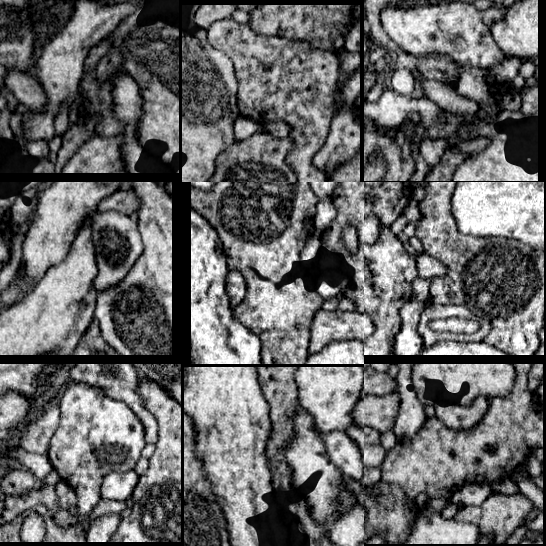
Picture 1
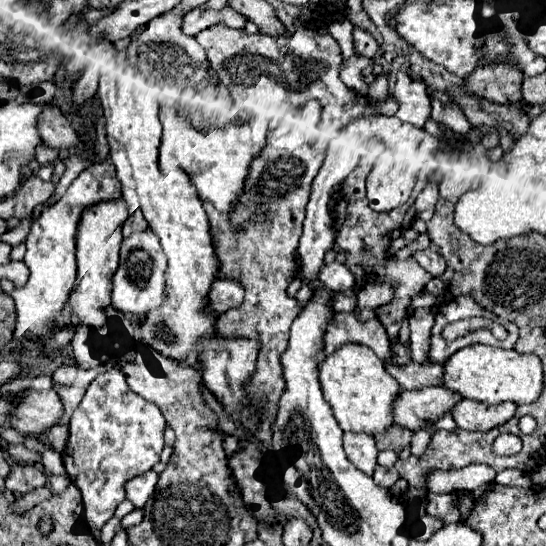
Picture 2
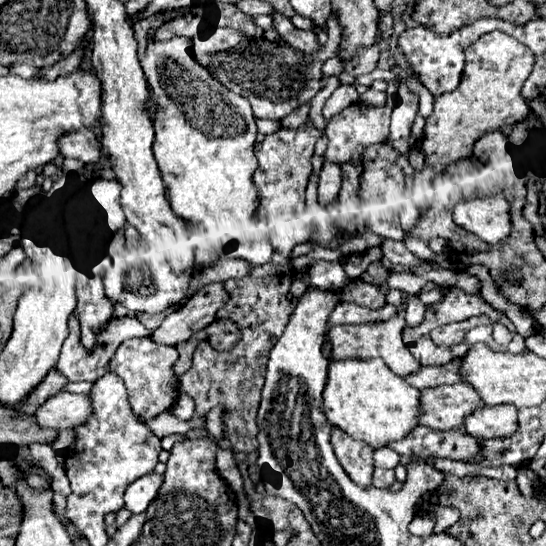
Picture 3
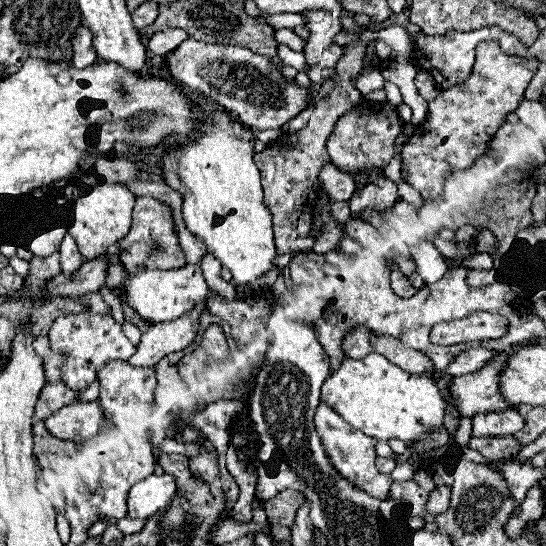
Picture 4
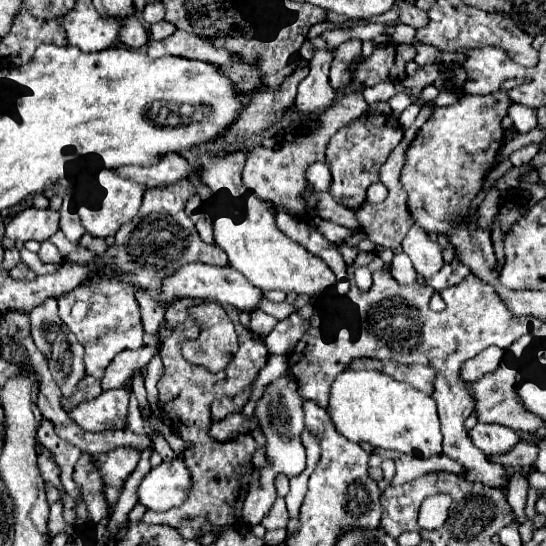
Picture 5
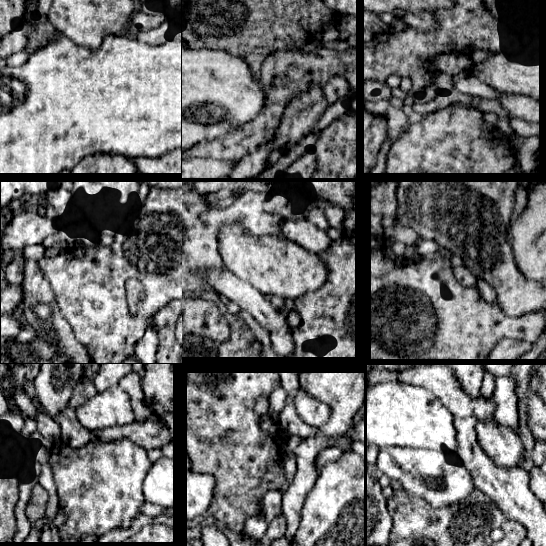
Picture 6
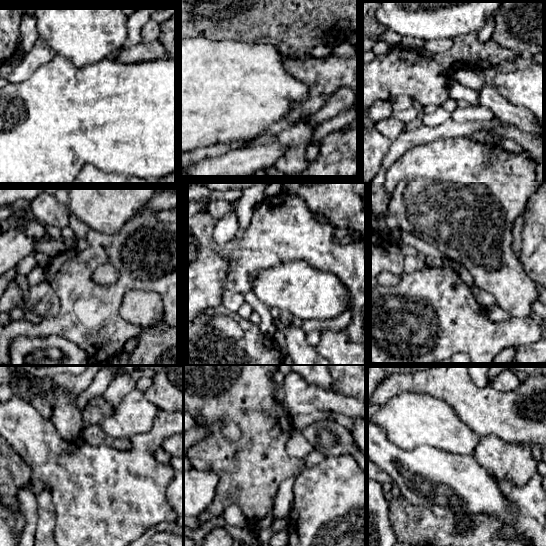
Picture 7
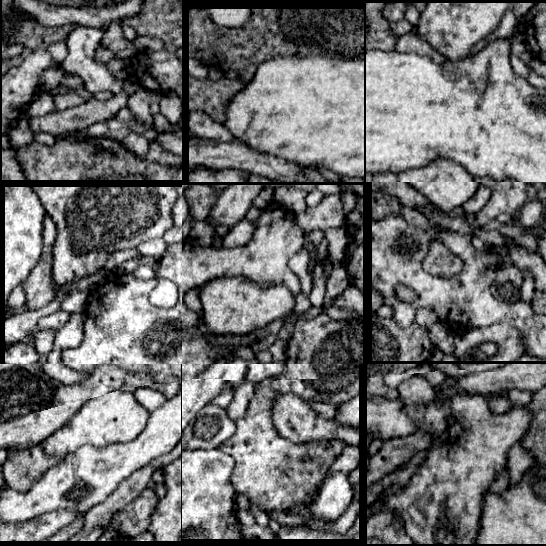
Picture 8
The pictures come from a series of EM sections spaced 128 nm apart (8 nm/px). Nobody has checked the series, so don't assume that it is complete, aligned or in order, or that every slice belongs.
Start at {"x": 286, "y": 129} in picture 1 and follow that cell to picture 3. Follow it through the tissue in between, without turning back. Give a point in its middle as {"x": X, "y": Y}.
{"x": 345, "y": 94}

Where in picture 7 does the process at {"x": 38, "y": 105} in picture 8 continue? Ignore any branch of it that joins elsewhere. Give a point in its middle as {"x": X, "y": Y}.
{"x": 481, "y": 114}

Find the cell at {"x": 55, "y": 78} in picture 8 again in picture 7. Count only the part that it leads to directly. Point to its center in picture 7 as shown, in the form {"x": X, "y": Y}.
{"x": 472, "y": 79}

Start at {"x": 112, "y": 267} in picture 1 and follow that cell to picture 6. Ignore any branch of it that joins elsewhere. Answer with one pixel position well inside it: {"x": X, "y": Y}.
{"x": 248, "y": 298}

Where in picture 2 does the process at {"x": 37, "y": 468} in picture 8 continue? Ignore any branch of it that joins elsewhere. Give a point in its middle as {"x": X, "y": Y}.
{"x": 470, "y": 415}

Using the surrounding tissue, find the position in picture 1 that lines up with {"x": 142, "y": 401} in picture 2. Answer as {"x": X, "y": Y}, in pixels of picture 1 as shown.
{"x": 129, "y": 400}

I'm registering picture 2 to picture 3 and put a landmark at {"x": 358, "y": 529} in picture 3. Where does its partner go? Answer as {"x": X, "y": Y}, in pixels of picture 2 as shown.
{"x": 363, "y": 527}

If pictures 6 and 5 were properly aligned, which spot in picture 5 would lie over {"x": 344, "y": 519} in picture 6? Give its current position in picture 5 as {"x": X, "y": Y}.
{"x": 339, "y": 510}

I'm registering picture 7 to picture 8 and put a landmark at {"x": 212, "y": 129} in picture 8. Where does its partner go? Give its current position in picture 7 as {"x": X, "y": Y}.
{"x": 339, "y": 114}

